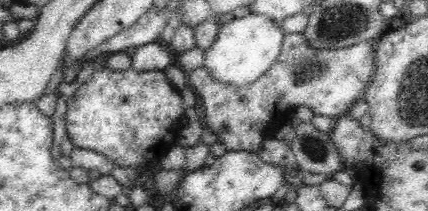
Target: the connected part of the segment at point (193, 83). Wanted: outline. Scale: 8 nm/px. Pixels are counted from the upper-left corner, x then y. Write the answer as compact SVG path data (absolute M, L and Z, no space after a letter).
M289 33L283 37L281 53L274 64L257 80L250 84L223 84L215 80L205 66L186 71L188 85L198 99L199 114L204 127L209 127L225 145L227 151L247 151L257 154L263 148L263 141L272 137L276 126L282 120L290 121L291 114L300 105L309 107L314 115L324 115L335 119L347 114L353 104L363 95L374 74L375 56L370 40L360 41L349 47L337 49L313 48L302 33Z

